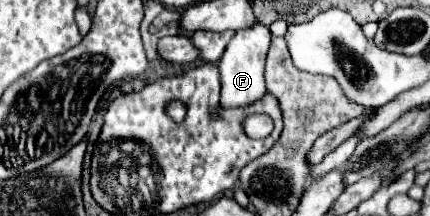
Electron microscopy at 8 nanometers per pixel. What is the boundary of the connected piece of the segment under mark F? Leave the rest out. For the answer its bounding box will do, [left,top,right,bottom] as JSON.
[221,23,271,107]

